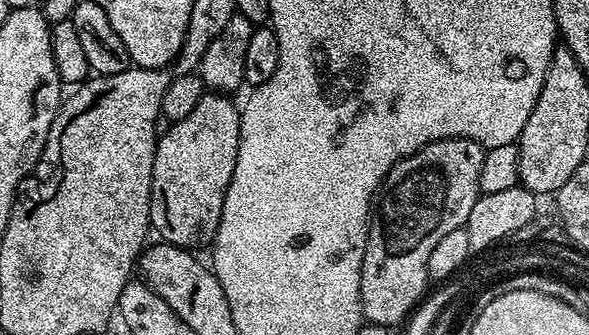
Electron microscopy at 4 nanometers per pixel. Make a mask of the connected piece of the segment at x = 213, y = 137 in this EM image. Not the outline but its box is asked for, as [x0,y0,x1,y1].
[151,92,239,249]

